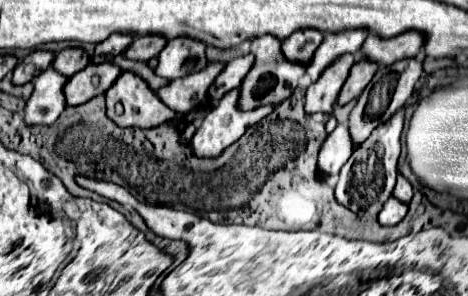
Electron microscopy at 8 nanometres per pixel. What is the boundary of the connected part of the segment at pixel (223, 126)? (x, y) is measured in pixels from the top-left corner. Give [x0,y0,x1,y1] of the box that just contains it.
[191,88,273,158]

